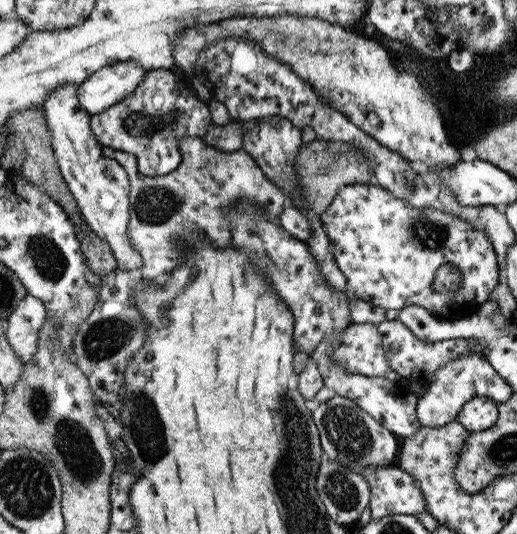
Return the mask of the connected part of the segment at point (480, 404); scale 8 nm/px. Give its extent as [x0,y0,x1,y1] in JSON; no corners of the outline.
[456,397,498,432]

